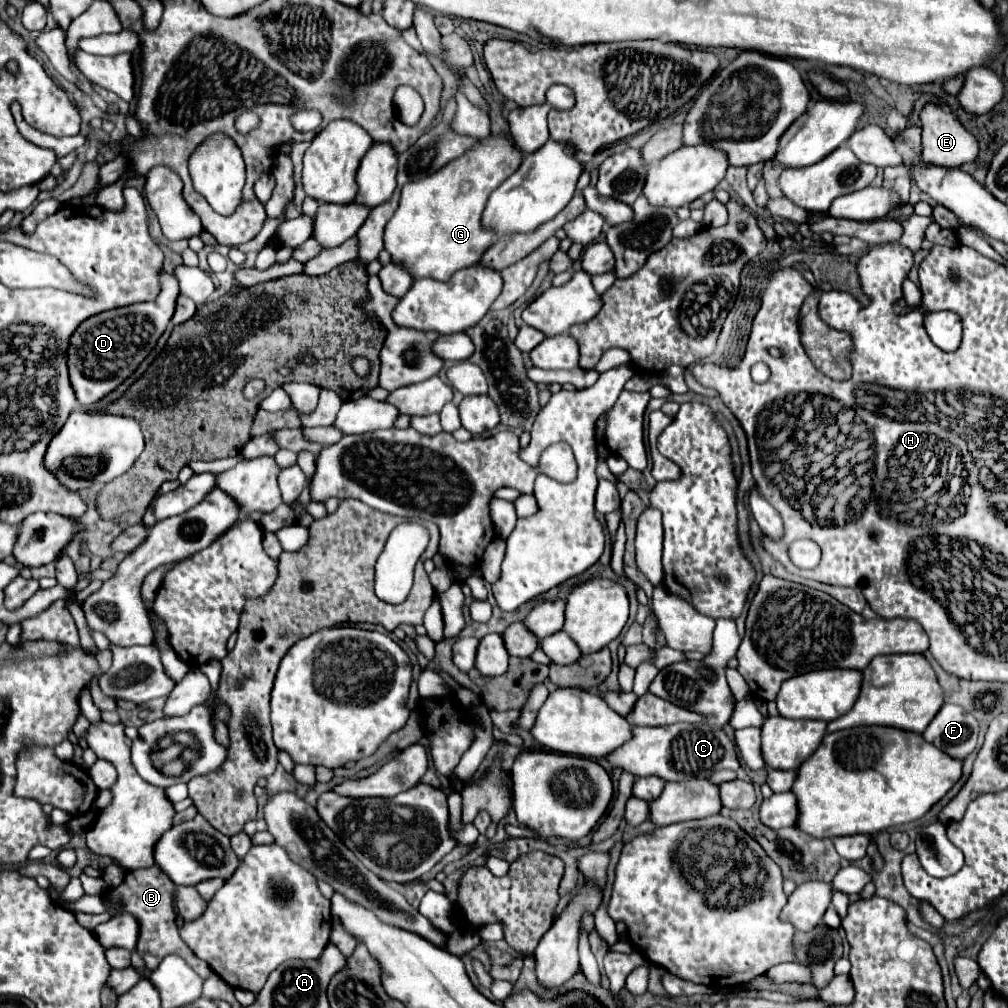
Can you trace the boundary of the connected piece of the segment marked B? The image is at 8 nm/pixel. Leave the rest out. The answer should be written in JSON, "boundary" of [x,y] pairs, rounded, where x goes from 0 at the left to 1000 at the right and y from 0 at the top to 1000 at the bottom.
{"boundary":[[[151,859],[151,861],[143,861],[143,863],[131,863],[125,867],[121,879],[109,883],[109,891],[111,893],[119,893],[123,895],[119,905],[127,905],[131,909],[137,911],[139,915],[139,931],[137,931],[137,946],[141,948],[141,952],[145,954],[147,962],[153,962],[159,956],[159,950],[167,948],[167,946],[175,946],[179,950],[183,950],[183,954],[200,970],[206,970],[210,966],[208,958],[198,952],[179,931],[179,927],[175,925],[175,905],[173,905],[173,897],[171,897],[171,889],[173,889],[173,875],[161,865],[161,861]]]}

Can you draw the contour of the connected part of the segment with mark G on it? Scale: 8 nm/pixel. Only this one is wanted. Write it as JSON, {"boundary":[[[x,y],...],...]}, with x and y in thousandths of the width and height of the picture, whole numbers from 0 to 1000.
{"boundary":[[[486,133],[425,177],[405,181],[399,187],[395,208],[381,230],[381,246],[389,252],[389,258],[399,260],[411,276],[431,276],[437,280],[444,280],[450,270],[474,262],[480,246],[492,238],[490,230],[476,220],[482,198],[514,169],[518,157],[508,137]]]}

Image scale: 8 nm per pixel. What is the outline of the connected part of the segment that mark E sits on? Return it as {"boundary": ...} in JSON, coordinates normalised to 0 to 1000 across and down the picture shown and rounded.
{"boundary":[[[919,103],[913,111],[913,121],[915,121],[915,159],[919,163],[950,167],[952,163],[968,159],[970,139],[958,127],[954,127],[952,119],[944,111],[935,109],[931,103]]]}

